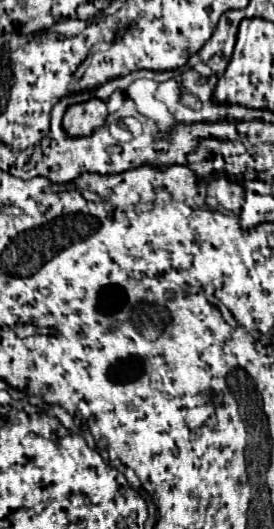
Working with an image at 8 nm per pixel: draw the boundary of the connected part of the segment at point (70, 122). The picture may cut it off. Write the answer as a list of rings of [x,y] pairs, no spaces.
[[[89,100],[83,104],[75,104],[65,112],[63,130],[67,136],[91,136],[95,128],[105,124],[107,106],[101,100]]]

